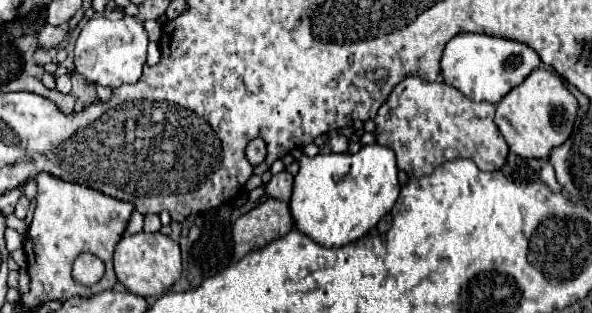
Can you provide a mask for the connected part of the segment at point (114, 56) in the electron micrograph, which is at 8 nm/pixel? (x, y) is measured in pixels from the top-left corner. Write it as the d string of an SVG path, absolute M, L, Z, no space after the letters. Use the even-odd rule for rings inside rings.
M94 16L86 22L76 40L74 66L76 72L80 72L92 84L102 84L110 88L122 84L136 84L142 74L142 66L146 64L146 46L148 36L138 18L122 16L110 20L106 16Z

